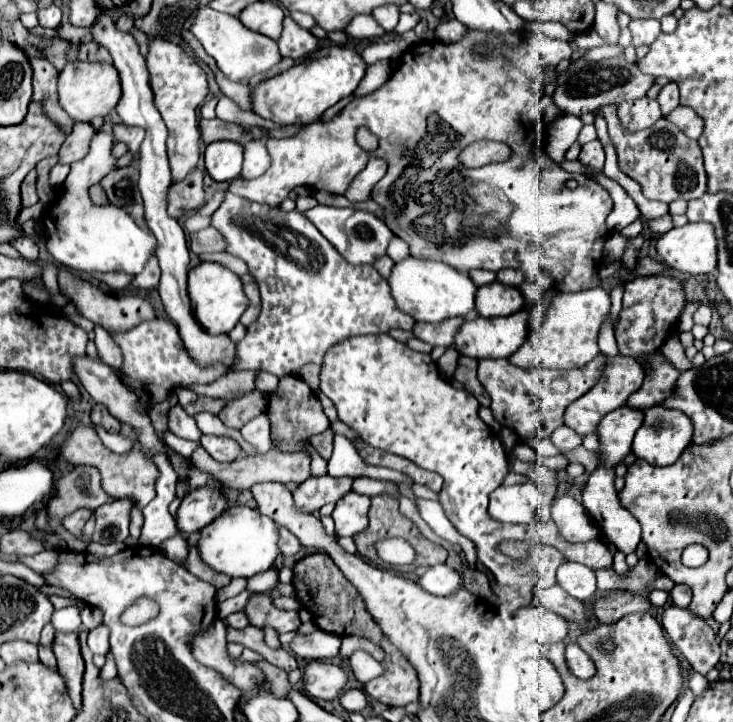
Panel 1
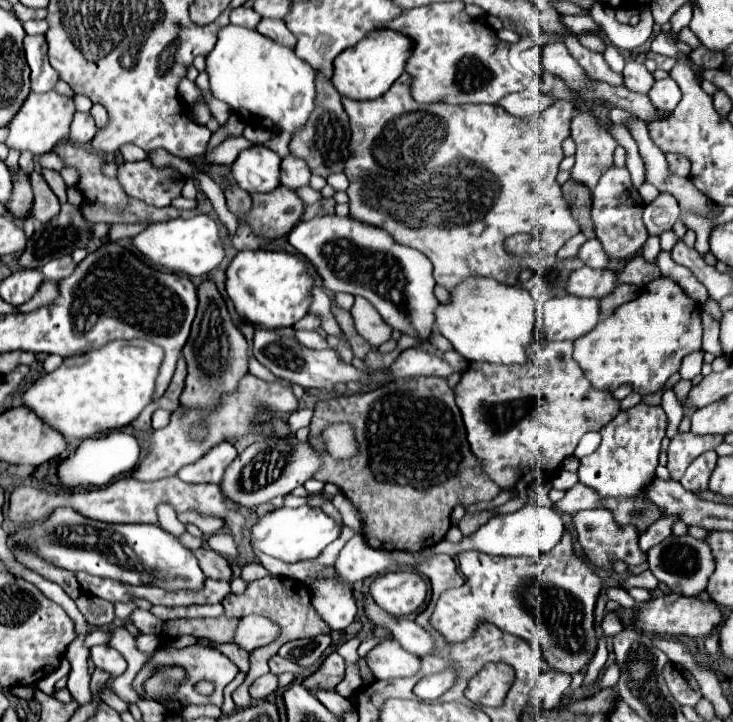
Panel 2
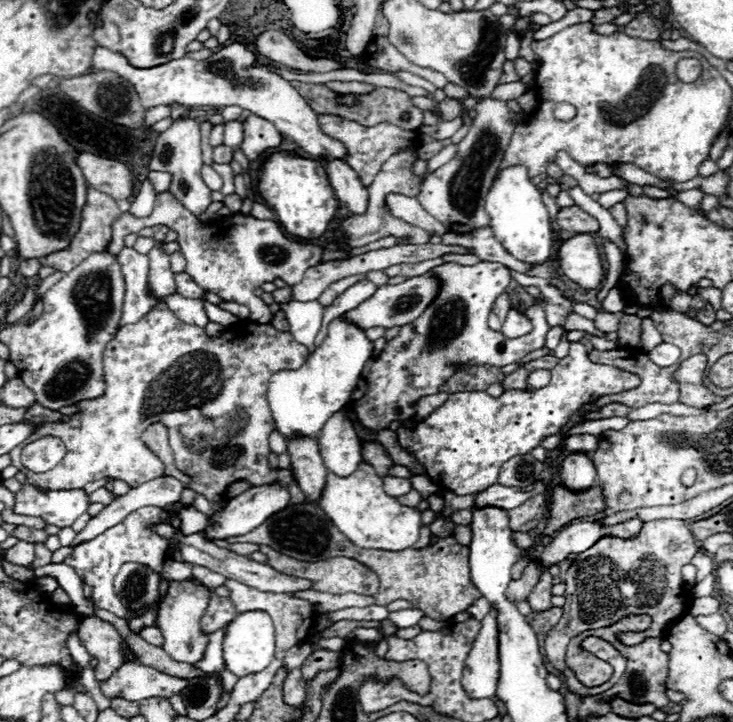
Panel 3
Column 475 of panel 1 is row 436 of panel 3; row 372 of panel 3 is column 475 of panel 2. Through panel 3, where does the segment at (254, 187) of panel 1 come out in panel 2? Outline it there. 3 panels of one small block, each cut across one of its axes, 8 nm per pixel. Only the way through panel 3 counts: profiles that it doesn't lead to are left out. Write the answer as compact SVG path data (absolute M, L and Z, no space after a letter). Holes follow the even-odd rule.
M402 74L394 84L392 88L376 98L376 100L370 100L370 102L358 102L358 100L350 100L350 98L342 98L342 104L350 116L350 128L352 128L352 138L350 138L350 146L348 146L348 160L344 164L344 174L348 176L350 180L350 186L348 186L348 198L350 198L350 214L356 218L356 220L364 220L372 226L378 226L378 228L384 228L388 234L394 236L394 240L398 244L406 244L410 248L416 248L420 250L422 254L428 256L428 260L432 262L434 266L434 278L436 278L436 284L444 286L446 290L454 288L460 280L472 276L472 274L480 274L480 276L488 276L488 278L494 278L498 282L504 282L504 284L518 284L518 272L522 268L532 268L532 266L542 266L542 268L550 268L552 264L556 264L556 252L564 246L564 242L568 238L572 238L574 234L580 232L580 224L574 220L572 212L570 212L570 202L564 198L562 194L562 188L560 184L556 182L556 174L558 174L558 166L564 158L564 152L562 152L562 142L570 136L568 132L568 124L570 124L570 118L574 114L574 106L570 100L558 100L556 104L552 104L550 108L546 108L542 114L538 116L530 116L530 118L516 118L516 116L508 116L508 112L504 112L504 108L500 106L490 106L490 104L460 104L460 106L452 106L452 104L440 104L440 102L434 102L434 104L418 104L414 98L412 98L412 76L410 74ZM518 232L528 232L536 238L538 246L540 246L540 258L518 258L518 256L510 256L506 250L504 250L504 240L512 234L518 234Z

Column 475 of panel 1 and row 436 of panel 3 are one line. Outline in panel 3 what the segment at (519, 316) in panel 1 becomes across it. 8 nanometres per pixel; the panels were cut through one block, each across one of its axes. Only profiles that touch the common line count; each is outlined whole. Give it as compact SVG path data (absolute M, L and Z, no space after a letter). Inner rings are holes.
M336 412L318 434L320 454L326 468L336 476L350 476L362 462L360 438L344 412Z

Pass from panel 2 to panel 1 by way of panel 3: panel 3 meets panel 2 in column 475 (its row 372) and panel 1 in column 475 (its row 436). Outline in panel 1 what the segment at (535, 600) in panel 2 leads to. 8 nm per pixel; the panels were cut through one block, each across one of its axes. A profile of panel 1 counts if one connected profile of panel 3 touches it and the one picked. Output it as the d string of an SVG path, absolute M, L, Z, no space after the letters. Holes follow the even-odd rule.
M388 334L346 338L326 352L320 390L334 402L340 420L354 428L366 444L404 456L444 478L438 502L454 528L476 544L478 560L494 574L504 600L530 606L536 586L556 584L556 568L564 556L554 546L530 544L526 560L510 558L498 550L506 540L528 544L532 536L526 524L502 524L488 514L490 492L510 472L508 454L500 438L480 420L478 400L442 380L430 354L414 352Z

